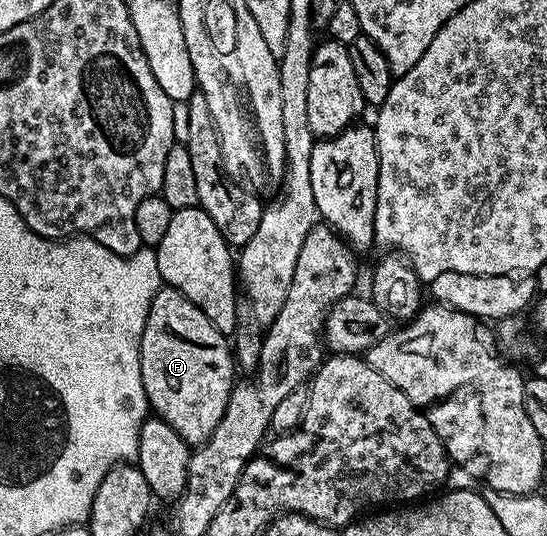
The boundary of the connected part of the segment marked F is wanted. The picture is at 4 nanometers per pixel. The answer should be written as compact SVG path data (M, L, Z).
M167 285L161 286L152 299L148 310L148 320L140 338L140 368L142 369L142 385L148 395L151 410L159 418L167 421L190 445L203 445L208 442L214 429L218 429L218 421L226 413L228 398L234 386L234 354L230 346L229 336L212 324L181 291L175 291Z

